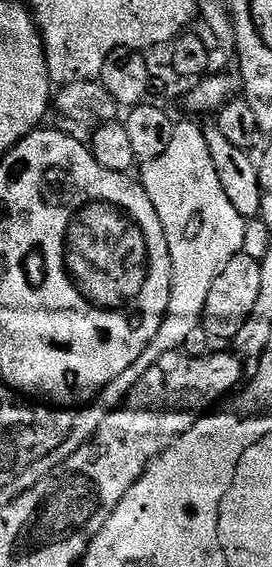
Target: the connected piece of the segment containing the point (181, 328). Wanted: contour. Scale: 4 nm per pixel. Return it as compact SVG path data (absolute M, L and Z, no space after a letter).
M140 177L142 188L152 197L152 205L156 205L156 213L164 225L164 233L168 237L168 249L172 257L172 289L164 321L160 325L160 333L140 353L140 357L116 381L112 381L102 390L101 395L93 403L83 406L74 416L74 428L68 437L64 451L67 456L74 455L93 440L100 429L100 425L108 416L121 408L122 404L130 397L136 384L142 380L168 353L185 348L185 343L194 335L194 330L202 327L202 314L208 301L208 293L212 293L212 285L216 277L238 255L243 254L246 243L246 219L241 210L235 215L200 215L194 199L186 193L182 179L166 179L166 177Z

